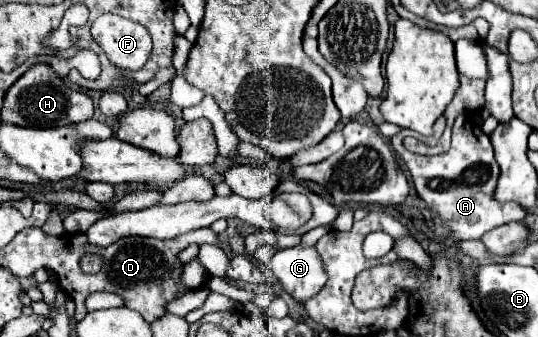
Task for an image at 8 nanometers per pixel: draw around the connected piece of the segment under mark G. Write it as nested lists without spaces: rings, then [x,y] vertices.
[[[315,246],[275,252],[271,258],[271,272],[295,300],[313,298],[321,286],[325,286],[325,270]]]

